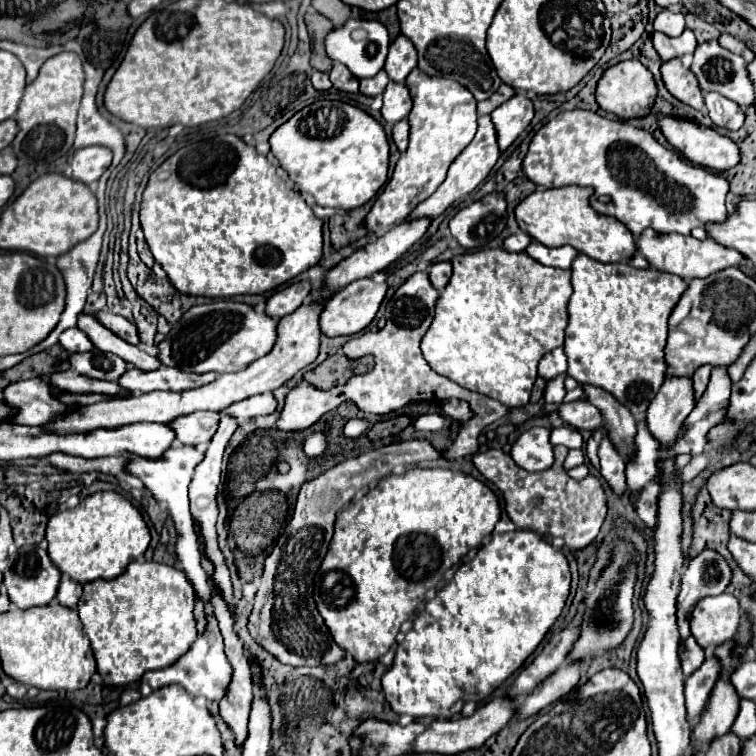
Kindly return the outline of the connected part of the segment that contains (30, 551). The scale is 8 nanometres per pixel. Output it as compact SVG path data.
M42 544L38 546L22 546L8 556L8 568L4 570L4 586L8 590L10 602L16 608L34 608L46 606L54 600L60 584L60 570L50 562L48 552Z

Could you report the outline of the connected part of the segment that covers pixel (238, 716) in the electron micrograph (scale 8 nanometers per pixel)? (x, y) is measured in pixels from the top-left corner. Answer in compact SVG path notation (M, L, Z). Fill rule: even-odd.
M208 580L210 584L210 604L214 608L214 618L218 620L218 628L220 628L220 634L224 638L224 652L226 652L226 658L230 660L230 666L232 666L232 680L230 680L230 688L226 690L226 696L218 702L220 704L220 716L224 718L224 722L228 722L228 726L234 730L234 736L236 736L236 742L238 744L244 744L246 740L246 734L248 734L248 714L250 714L250 700L252 700L252 680L250 680L250 662L246 660L244 656L244 646L240 642L240 638L236 636L234 628L232 628L232 616L230 616L230 610L226 608L226 600L222 600L222 596L218 596L218 588L214 588L214 580Z

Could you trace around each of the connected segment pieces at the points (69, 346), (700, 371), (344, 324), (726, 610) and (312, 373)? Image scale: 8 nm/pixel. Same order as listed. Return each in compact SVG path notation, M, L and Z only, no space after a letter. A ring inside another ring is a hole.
M68 328L68 330L64 330L64 332L60 334L58 342L60 342L62 348L68 350L70 354L72 354L72 352L90 352L90 350L94 348L92 342L88 340L88 336L86 336L82 330L78 330L78 328Z
M704 364L702 368L696 368L694 370L694 376L692 376L692 380L694 380L694 394L696 394L696 400L702 396L702 392L706 390L706 386L708 386L708 376L710 376L710 366L708 364Z
M362 278L362 280L356 280L356 282L348 284L346 288L338 290L326 302L326 308L322 308L322 316L320 316L322 334L332 338L332 336L350 336L350 334L356 334L356 332L364 330L374 320L374 316L380 308L380 302L386 296L386 288L388 288L386 282L376 284L376 282L372 282L372 278Z
M718 594L702 598L690 616L690 632L696 642L706 648L710 644L720 646L738 630L740 604L732 594Z
M334 354L330 358L326 358L320 366L304 372L304 378L314 384L316 388L332 388L332 386L342 386L346 384L352 374L366 374L368 372L368 364L370 364L370 370L374 366L372 362L372 356L364 356L364 358L358 358L358 360L350 360L346 358L344 354Z

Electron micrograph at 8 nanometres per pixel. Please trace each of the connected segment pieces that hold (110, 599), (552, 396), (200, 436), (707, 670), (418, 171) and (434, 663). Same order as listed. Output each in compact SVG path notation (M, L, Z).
M130 562L126 572L112 580L94 580L84 584L84 594L78 602L78 616L84 624L84 634L90 638L98 674L110 686L120 686L136 682L148 670L158 670L174 664L196 640L196 620L194 620L194 590L186 582L180 568L158 564L158 562Z
M566 372L558 378L552 378L546 382L546 388L544 388L544 400L546 402L562 402L564 396L566 396L566 388L564 388L564 378L566 378Z
M194 412L190 416L176 418L170 428L176 432L176 440L182 444L208 444L218 428L220 414L218 412Z
M706 648L706 660L704 664L686 678L686 710L688 716L696 716L704 710L708 696L712 692L712 686L720 674L720 662L714 658L712 648Z
M418 68L408 74L404 84L410 90L414 102L408 114L410 142L406 152L396 162L392 180L386 184L362 222L366 230L374 234L378 234L378 228L388 230L396 222L406 220L406 216L410 216L410 212L422 200L434 194L436 188L446 180L446 172L452 160L472 142L476 134L476 98L462 84L428 76Z
M514 530L494 536L478 550L474 560L462 564L454 578L426 602L426 608L412 622L412 630L404 636L404 642L398 642L394 662L382 676L382 688L390 708L396 714L408 714L412 718L452 718L466 702L484 700L536 650L562 614L568 592L568 560L542 536L532 530Z

